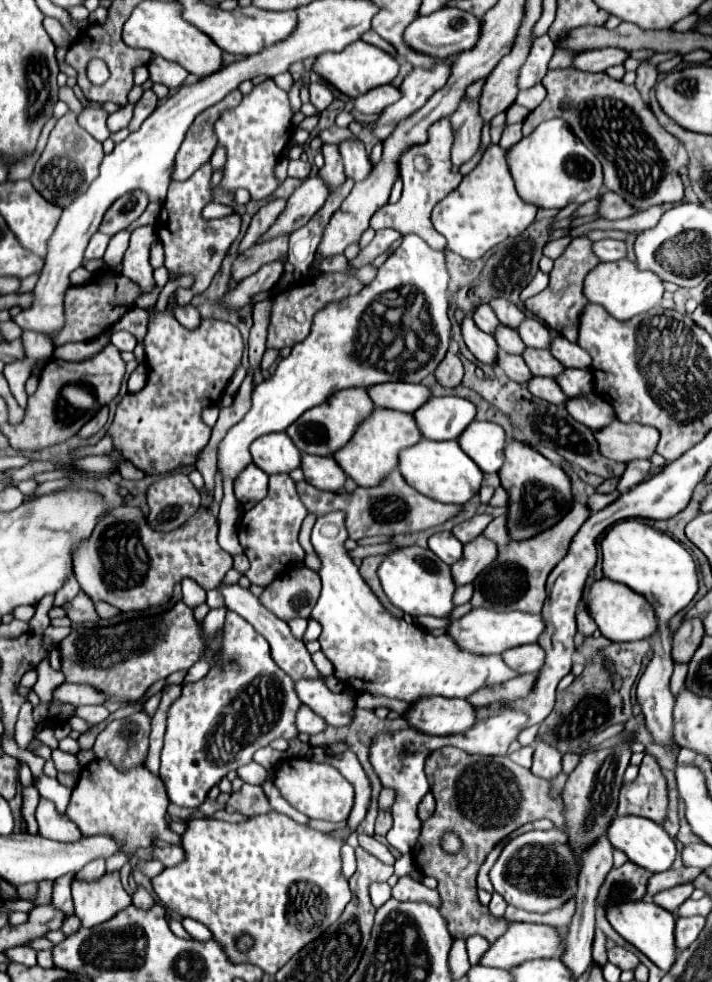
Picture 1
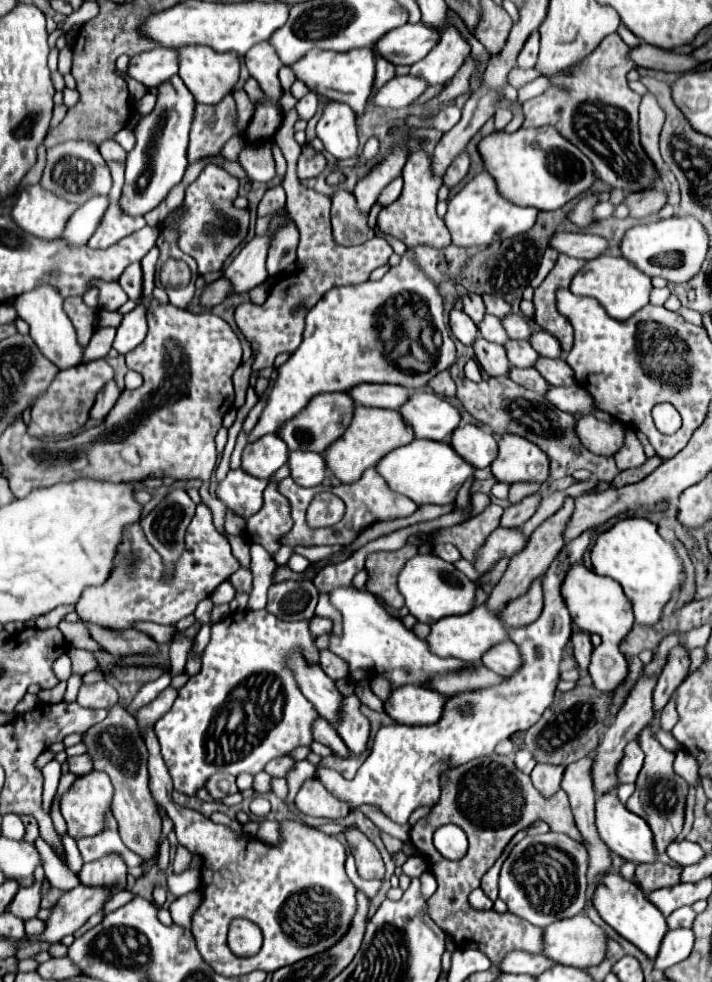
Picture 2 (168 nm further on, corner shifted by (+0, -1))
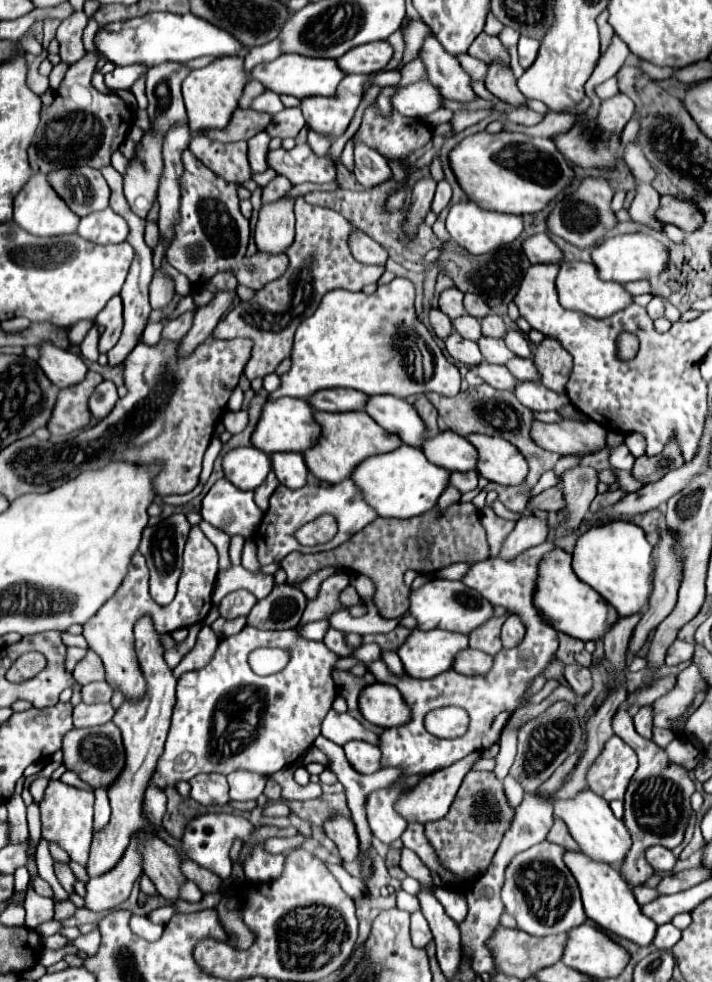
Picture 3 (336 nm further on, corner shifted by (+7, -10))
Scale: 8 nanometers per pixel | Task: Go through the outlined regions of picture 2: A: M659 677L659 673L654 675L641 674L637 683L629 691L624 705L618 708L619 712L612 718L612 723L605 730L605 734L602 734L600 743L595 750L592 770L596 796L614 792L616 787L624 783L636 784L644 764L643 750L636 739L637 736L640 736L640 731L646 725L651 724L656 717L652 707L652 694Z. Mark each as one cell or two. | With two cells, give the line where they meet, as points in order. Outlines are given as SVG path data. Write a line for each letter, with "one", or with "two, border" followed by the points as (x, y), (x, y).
A: two, border (635, 740), (633, 739), (624, 748), (616, 763), (617, 786)

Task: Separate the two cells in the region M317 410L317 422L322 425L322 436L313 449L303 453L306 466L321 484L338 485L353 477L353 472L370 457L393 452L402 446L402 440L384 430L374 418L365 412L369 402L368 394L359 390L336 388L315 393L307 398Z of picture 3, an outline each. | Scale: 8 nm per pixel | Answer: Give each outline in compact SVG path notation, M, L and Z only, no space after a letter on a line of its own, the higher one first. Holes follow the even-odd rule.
M336 388L315 393L307 398L314 410L326 412L365 411L369 402L368 394L359 390Z
M317 411L317 422L322 425L322 436L313 449L303 453L306 466L321 484L338 485L353 477L353 472L370 457L393 452L402 446L402 440L384 430L365 411L326 412Z

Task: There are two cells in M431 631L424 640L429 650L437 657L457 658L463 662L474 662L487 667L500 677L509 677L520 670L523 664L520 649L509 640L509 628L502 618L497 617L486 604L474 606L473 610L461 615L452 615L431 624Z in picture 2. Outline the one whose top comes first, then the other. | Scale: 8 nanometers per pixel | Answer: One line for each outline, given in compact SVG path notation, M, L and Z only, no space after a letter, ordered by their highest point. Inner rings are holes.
M486 604L474 606L473 610L461 615L452 615L439 619L431 624L431 631L424 640L428 642L429 650L432 650L437 657L457 658L463 662L480 663L481 656L493 648L493 645L501 641L509 640L509 628L502 618L497 617Z
M505 640L493 645L493 648L485 652L480 659L481 666L487 667L503 678L520 670L521 664L523 662L520 649L513 643L513 640Z

